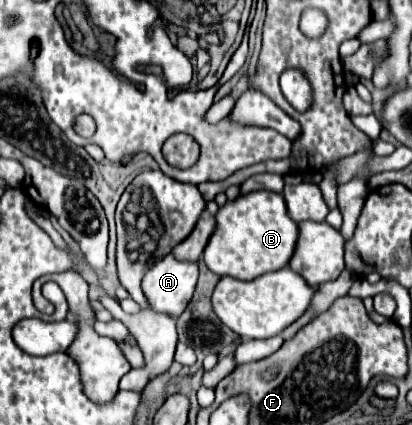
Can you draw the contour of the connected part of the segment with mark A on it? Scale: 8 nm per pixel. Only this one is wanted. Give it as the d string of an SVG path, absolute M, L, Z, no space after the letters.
M172 254L158 260L142 280L142 292L148 308L160 314L178 318L188 306L198 280L196 262L180 262Z

